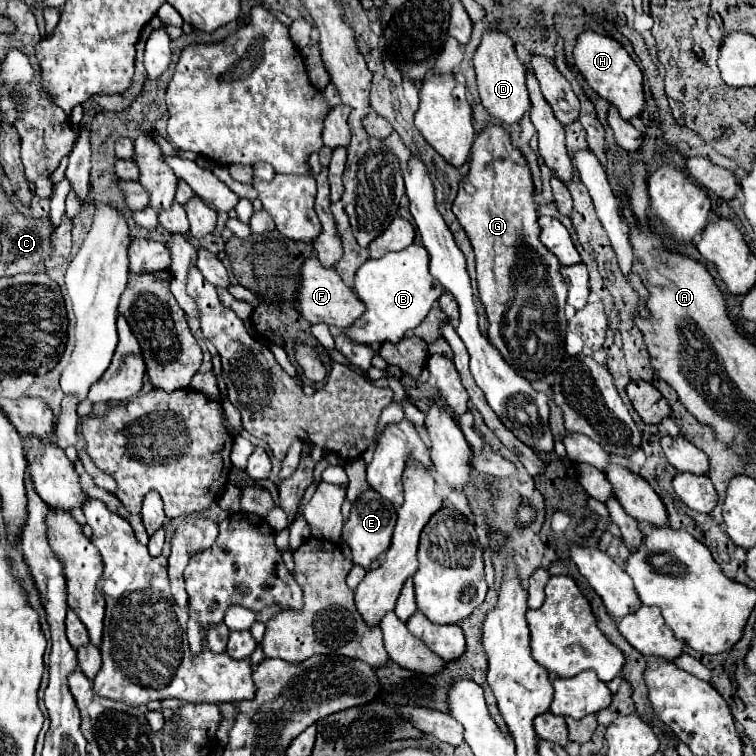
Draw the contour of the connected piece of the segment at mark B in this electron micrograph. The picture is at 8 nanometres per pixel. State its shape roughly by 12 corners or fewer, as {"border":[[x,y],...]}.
{"border":[[427,251],[365,261],[349,341],[399,343],[443,293]]}

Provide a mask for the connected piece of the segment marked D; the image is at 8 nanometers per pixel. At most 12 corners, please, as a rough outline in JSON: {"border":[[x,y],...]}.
{"border":[[489,31],[473,63],[485,111],[507,125],[531,109],[515,43]]}

